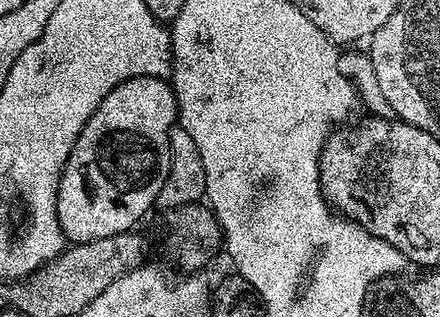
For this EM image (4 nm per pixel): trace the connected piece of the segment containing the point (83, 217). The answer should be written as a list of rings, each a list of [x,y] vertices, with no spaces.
[[[136,76],[127,82],[123,82],[118,88],[111,90],[111,94],[107,94],[107,98],[103,98],[103,102],[97,107],[95,114],[91,114],[87,126],[83,126],[83,130],[78,134],[75,146],[65,163],[65,169],[61,171],[61,181],[59,182],[59,190],[57,191],[57,217],[59,218],[59,226],[65,233],[66,241],[73,244],[86,244],[95,238],[107,238],[111,234],[128,232],[134,226],[137,226],[137,223],[141,220],[141,215],[149,207],[152,209],[156,205],[159,190],[163,190],[163,182],[167,178],[169,167],[171,166],[169,131],[177,123],[177,95],[173,92],[172,83],[160,76]]]

